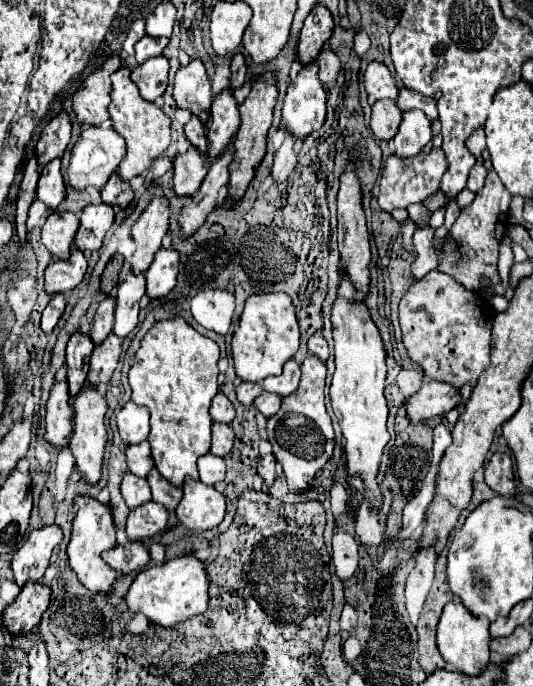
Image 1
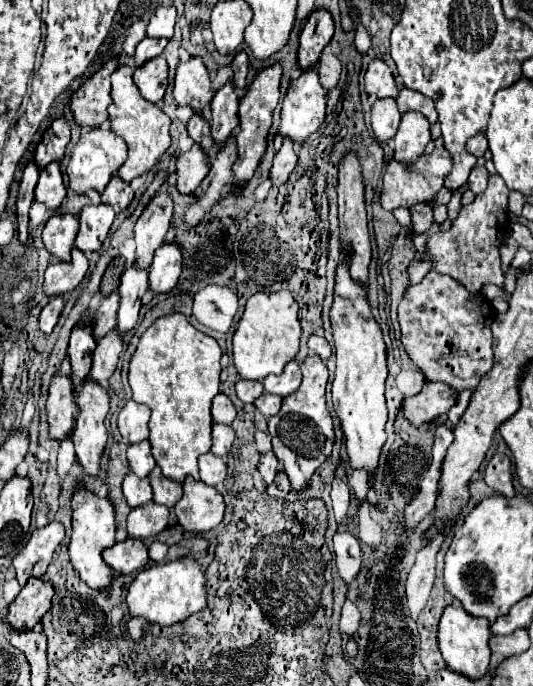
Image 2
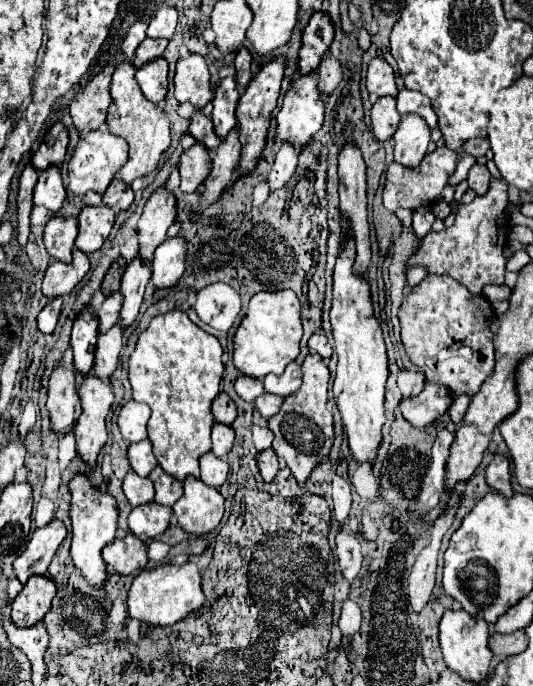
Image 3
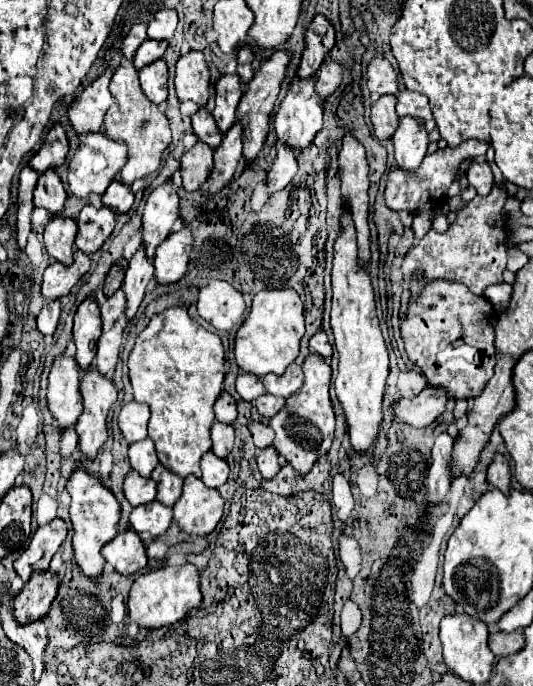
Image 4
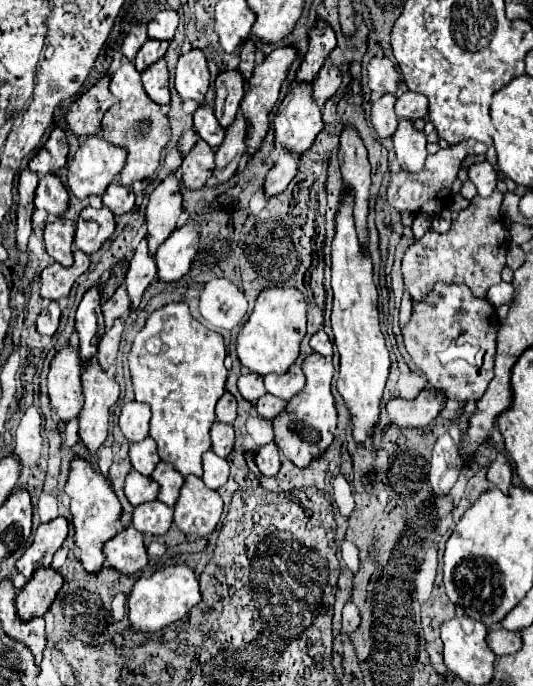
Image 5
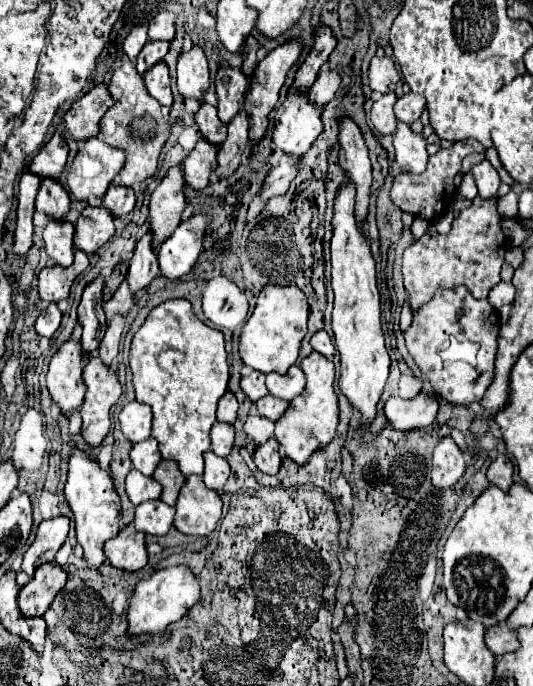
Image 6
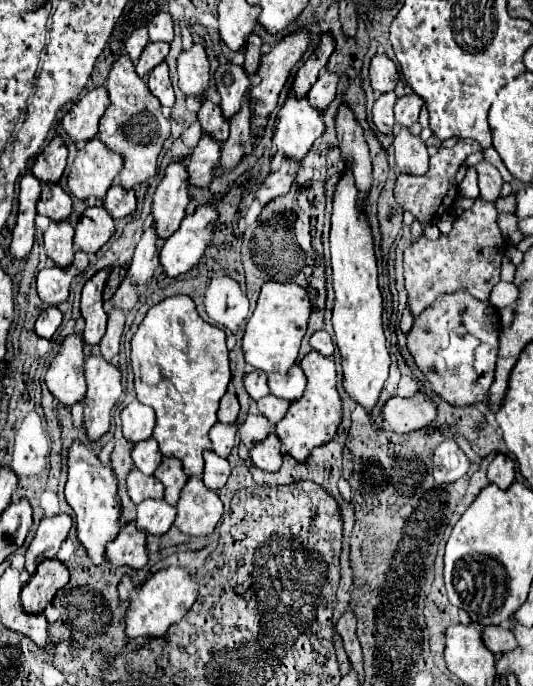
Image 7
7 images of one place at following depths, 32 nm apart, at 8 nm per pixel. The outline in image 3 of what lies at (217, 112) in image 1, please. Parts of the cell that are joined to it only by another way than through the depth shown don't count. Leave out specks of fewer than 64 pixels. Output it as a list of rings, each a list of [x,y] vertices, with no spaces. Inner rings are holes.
[[[232,76],[222,80],[222,84],[216,88],[214,102],[212,102],[214,104],[212,124],[214,124],[214,134],[218,138],[226,138],[226,134],[238,126],[238,120],[236,120],[238,98],[240,94],[236,90],[236,82]]]

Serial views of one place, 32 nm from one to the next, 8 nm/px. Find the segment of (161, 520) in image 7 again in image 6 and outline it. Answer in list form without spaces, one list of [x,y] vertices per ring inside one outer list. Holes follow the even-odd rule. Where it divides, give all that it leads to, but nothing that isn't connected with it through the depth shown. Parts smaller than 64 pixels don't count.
[[[148,500],[136,506],[134,514],[134,528],[144,534],[162,536],[170,530],[174,520],[174,508],[164,504],[162,500]]]

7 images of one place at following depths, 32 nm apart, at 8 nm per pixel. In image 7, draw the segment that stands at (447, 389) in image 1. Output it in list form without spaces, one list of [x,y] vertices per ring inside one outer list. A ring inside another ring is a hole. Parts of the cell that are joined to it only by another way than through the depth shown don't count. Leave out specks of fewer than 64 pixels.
[[[426,394],[414,398],[390,398],[382,408],[384,428],[392,432],[414,432],[436,418],[436,402]]]

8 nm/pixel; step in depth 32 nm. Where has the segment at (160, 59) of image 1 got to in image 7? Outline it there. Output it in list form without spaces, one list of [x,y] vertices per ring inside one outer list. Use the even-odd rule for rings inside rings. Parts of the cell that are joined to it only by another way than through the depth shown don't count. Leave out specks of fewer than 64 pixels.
[[[162,62],[158,64],[150,74],[148,74],[148,88],[150,92],[160,100],[162,106],[172,108],[174,106],[174,92],[168,76],[168,64]]]

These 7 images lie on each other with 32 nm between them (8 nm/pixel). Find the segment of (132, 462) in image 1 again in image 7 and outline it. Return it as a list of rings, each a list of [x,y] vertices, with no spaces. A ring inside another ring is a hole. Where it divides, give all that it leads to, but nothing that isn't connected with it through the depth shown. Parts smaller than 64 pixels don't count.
[[[148,438],[144,442],[138,442],[132,450],[132,460],[134,460],[134,466],[142,472],[142,474],[154,474],[154,470],[158,468],[158,464],[162,462],[162,456],[160,456],[160,450],[158,450],[158,444],[154,438]]]

